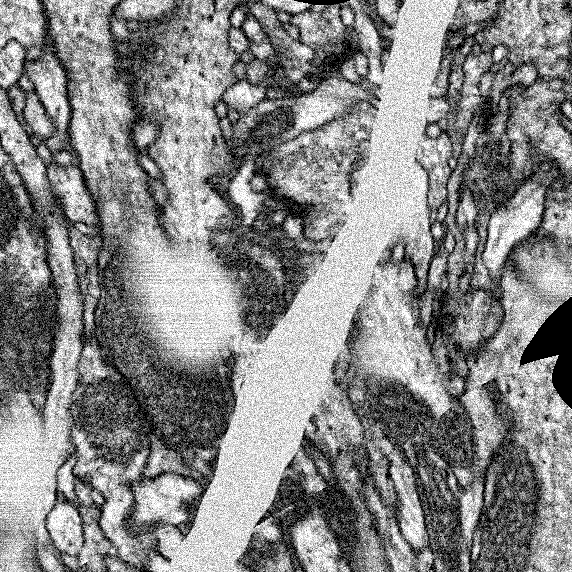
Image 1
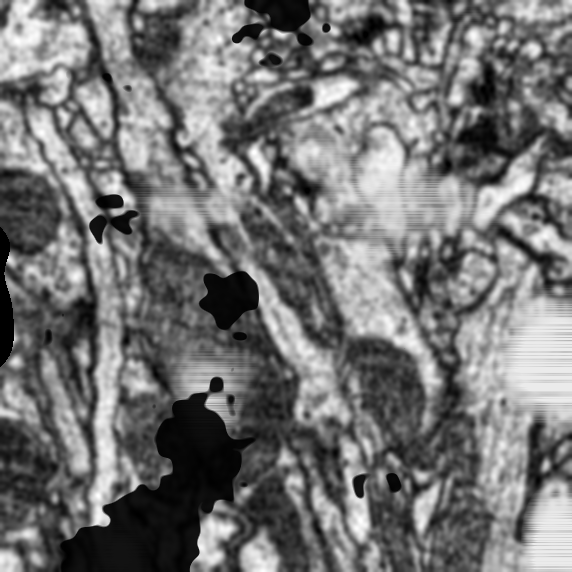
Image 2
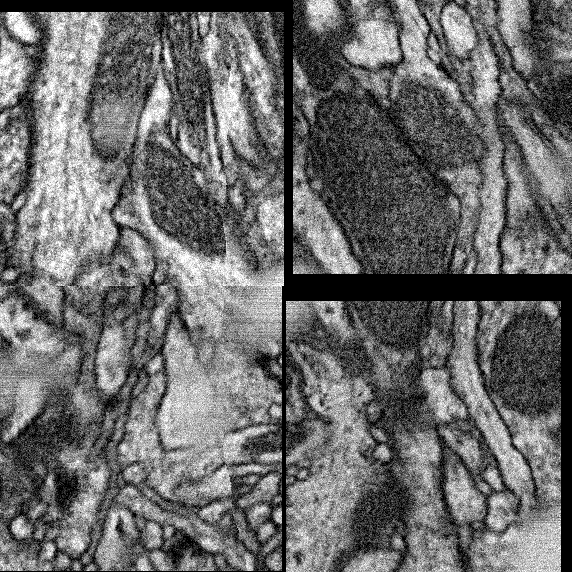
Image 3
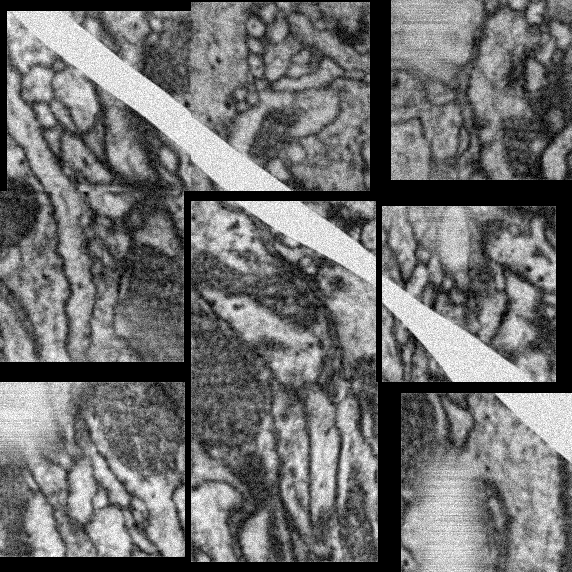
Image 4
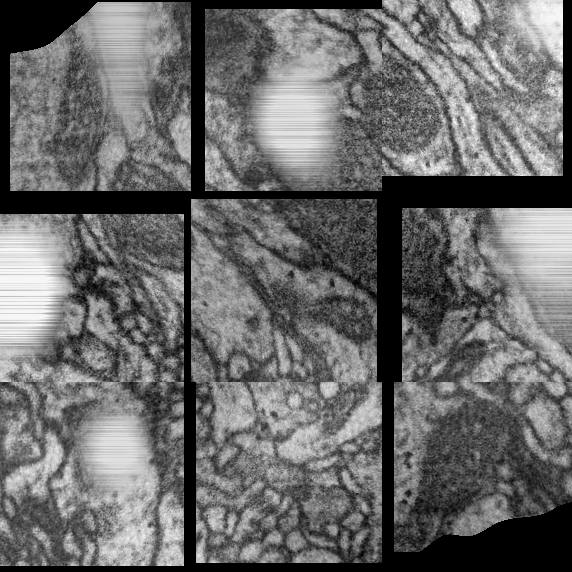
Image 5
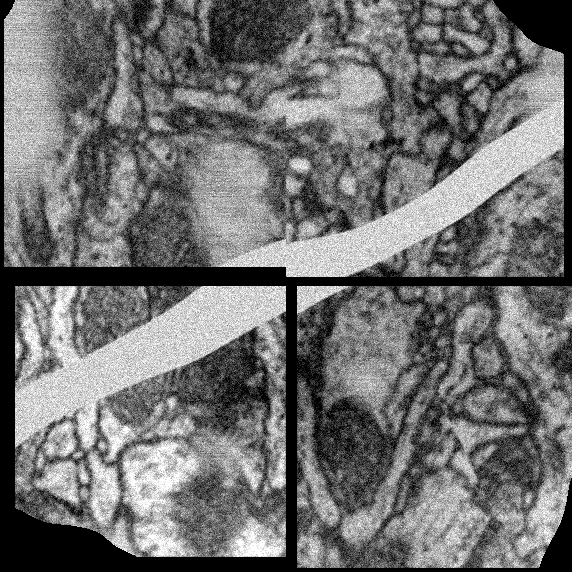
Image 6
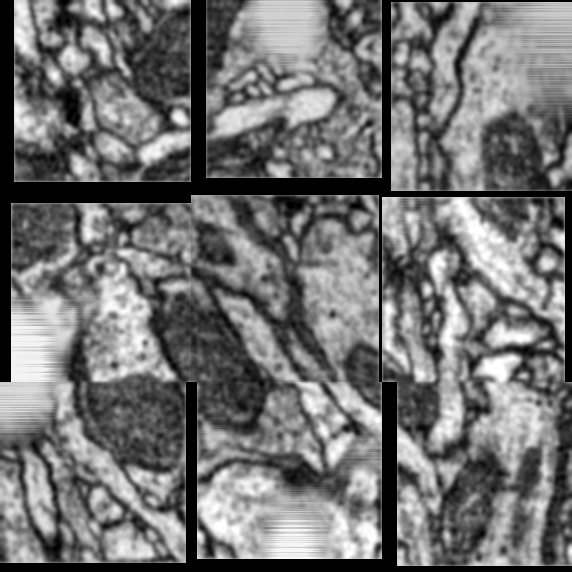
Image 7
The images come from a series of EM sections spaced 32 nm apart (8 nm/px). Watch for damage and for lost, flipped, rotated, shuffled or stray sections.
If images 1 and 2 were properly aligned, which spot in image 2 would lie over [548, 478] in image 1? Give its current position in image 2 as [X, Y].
[486, 457]

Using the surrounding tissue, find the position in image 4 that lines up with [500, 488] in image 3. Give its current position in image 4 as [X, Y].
[38, 107]

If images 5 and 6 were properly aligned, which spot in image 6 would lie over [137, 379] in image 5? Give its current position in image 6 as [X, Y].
[476, 318]

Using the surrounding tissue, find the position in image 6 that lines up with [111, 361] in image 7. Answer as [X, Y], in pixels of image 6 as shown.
[94, 251]

